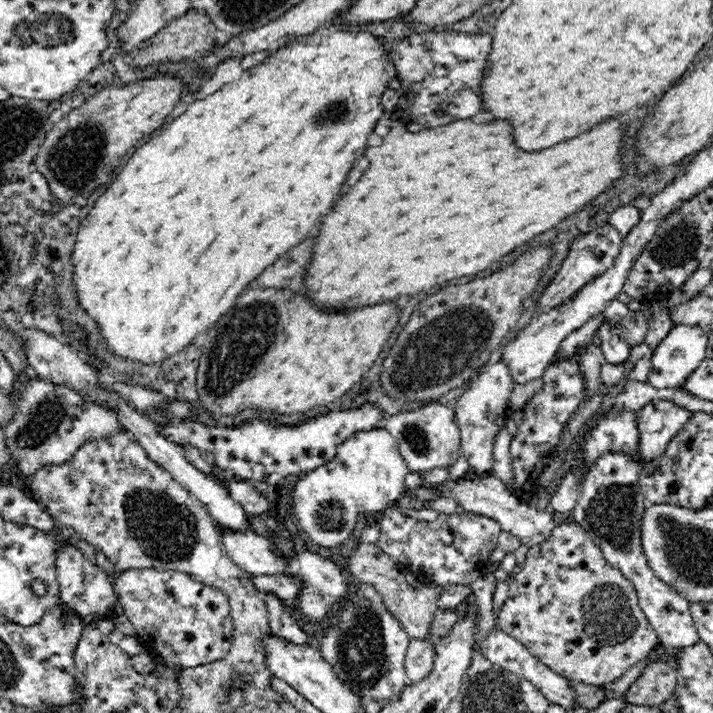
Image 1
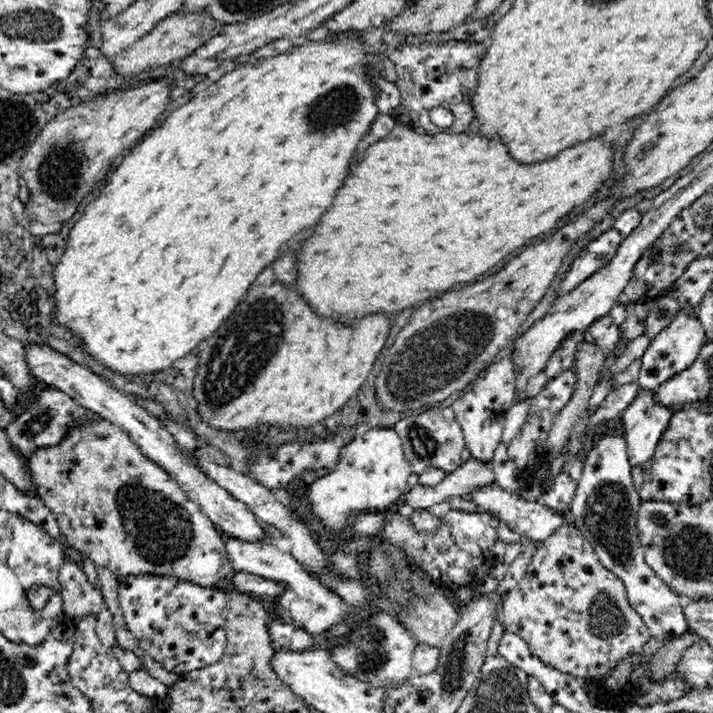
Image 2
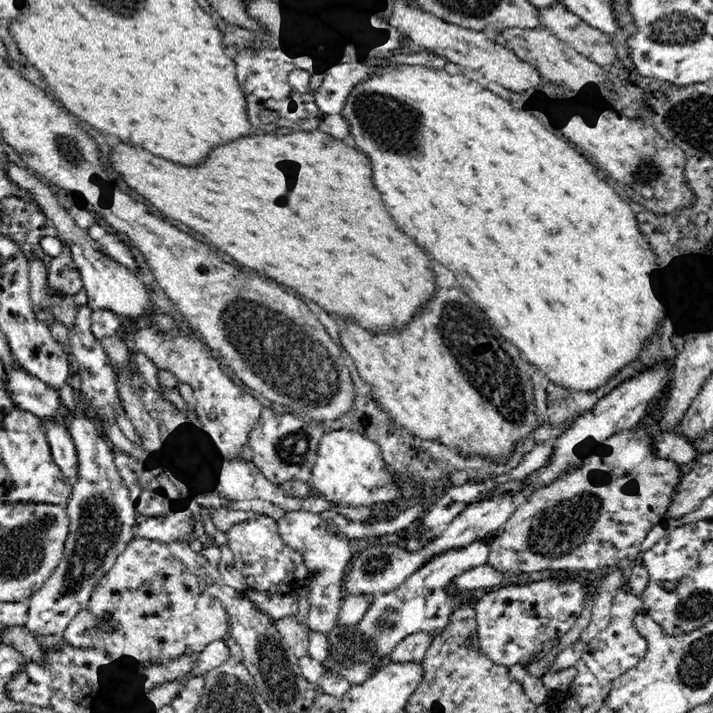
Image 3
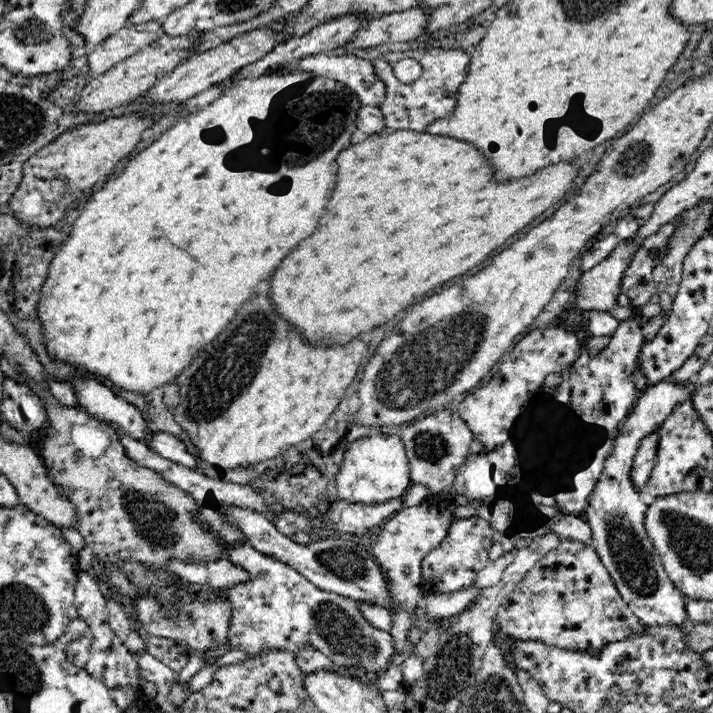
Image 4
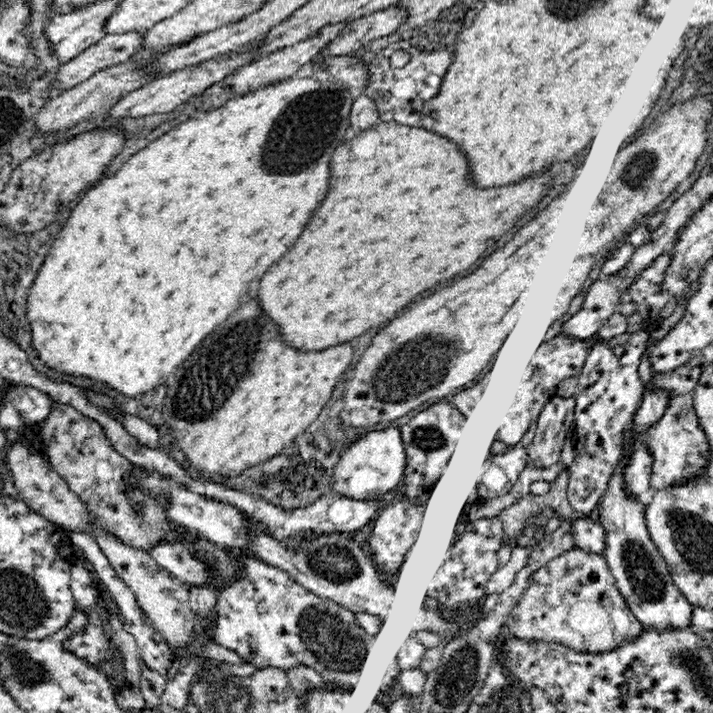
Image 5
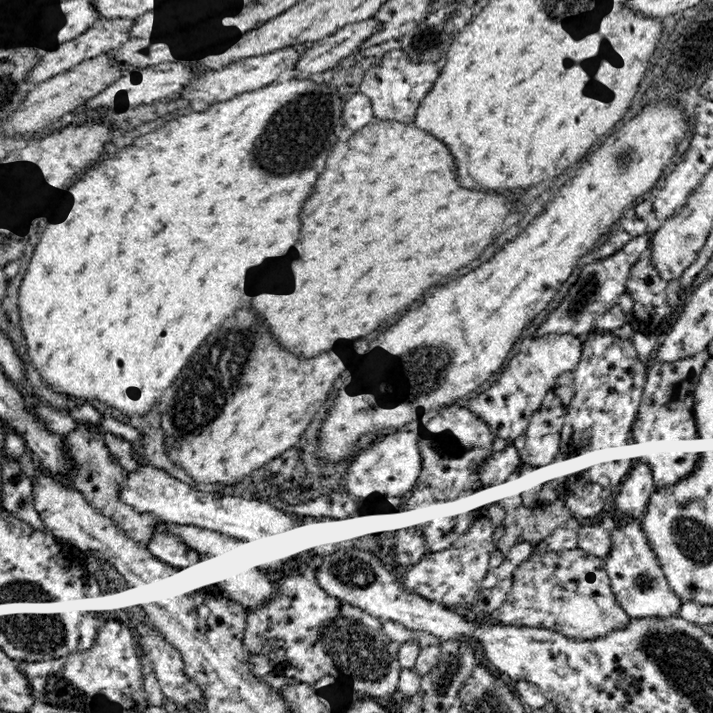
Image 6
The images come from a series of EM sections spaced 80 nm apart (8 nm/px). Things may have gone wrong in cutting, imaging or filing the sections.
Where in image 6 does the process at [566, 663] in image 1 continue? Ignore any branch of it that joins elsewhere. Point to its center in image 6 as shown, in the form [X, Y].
[566, 592]

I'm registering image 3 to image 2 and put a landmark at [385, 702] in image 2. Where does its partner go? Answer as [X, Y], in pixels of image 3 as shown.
[342, 708]

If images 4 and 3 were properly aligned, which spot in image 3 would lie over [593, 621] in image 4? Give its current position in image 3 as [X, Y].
[124, 622]

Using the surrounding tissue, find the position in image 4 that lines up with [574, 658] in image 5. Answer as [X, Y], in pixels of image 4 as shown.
[564, 649]

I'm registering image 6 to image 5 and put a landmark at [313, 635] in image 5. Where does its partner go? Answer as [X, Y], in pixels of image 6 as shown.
[332, 639]

